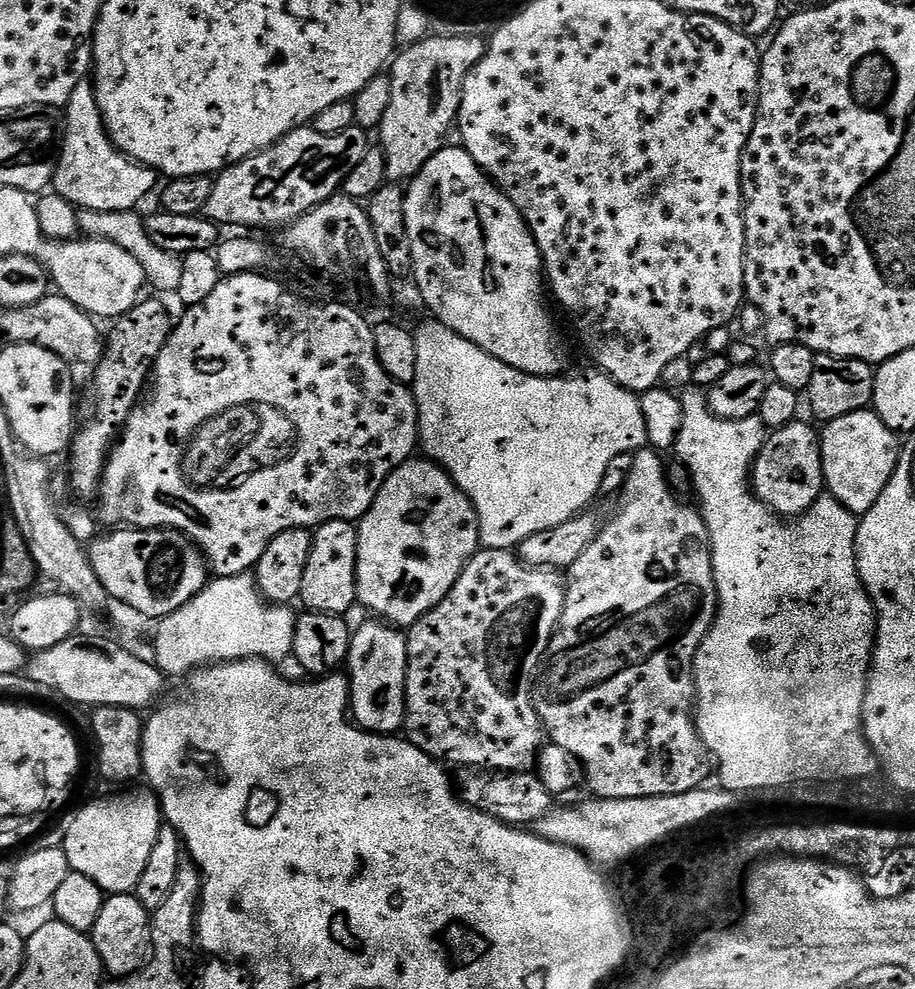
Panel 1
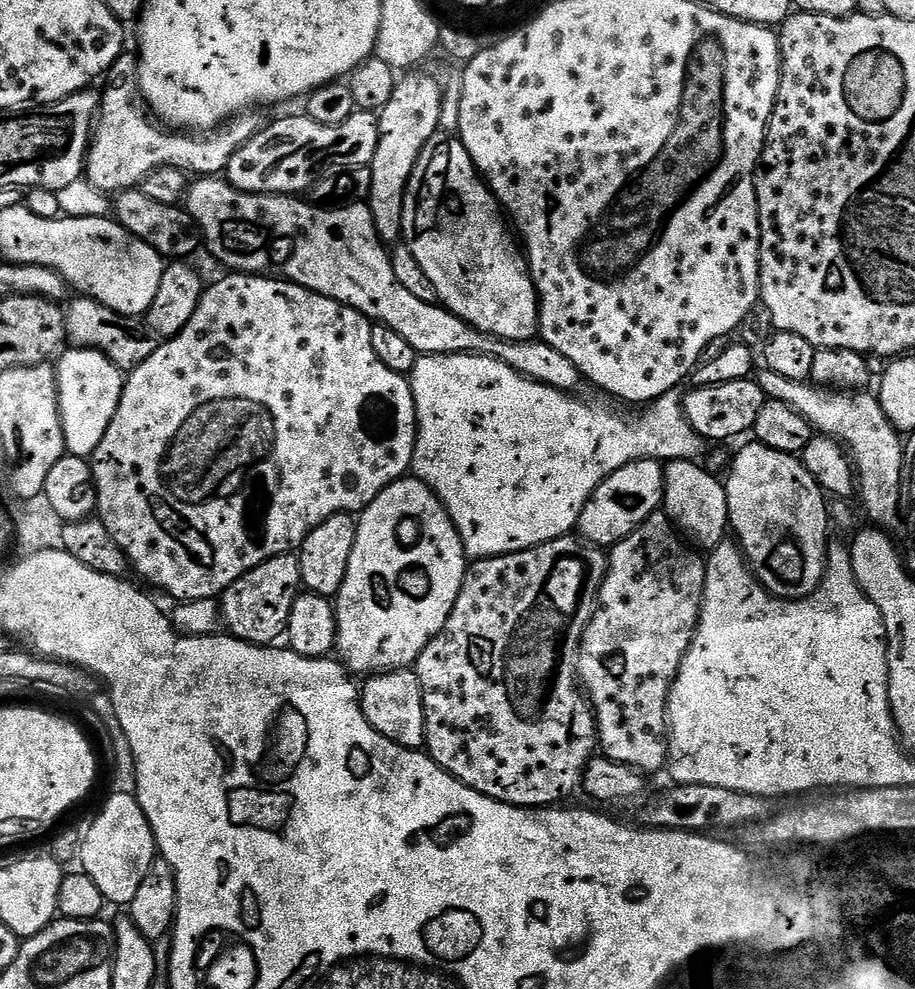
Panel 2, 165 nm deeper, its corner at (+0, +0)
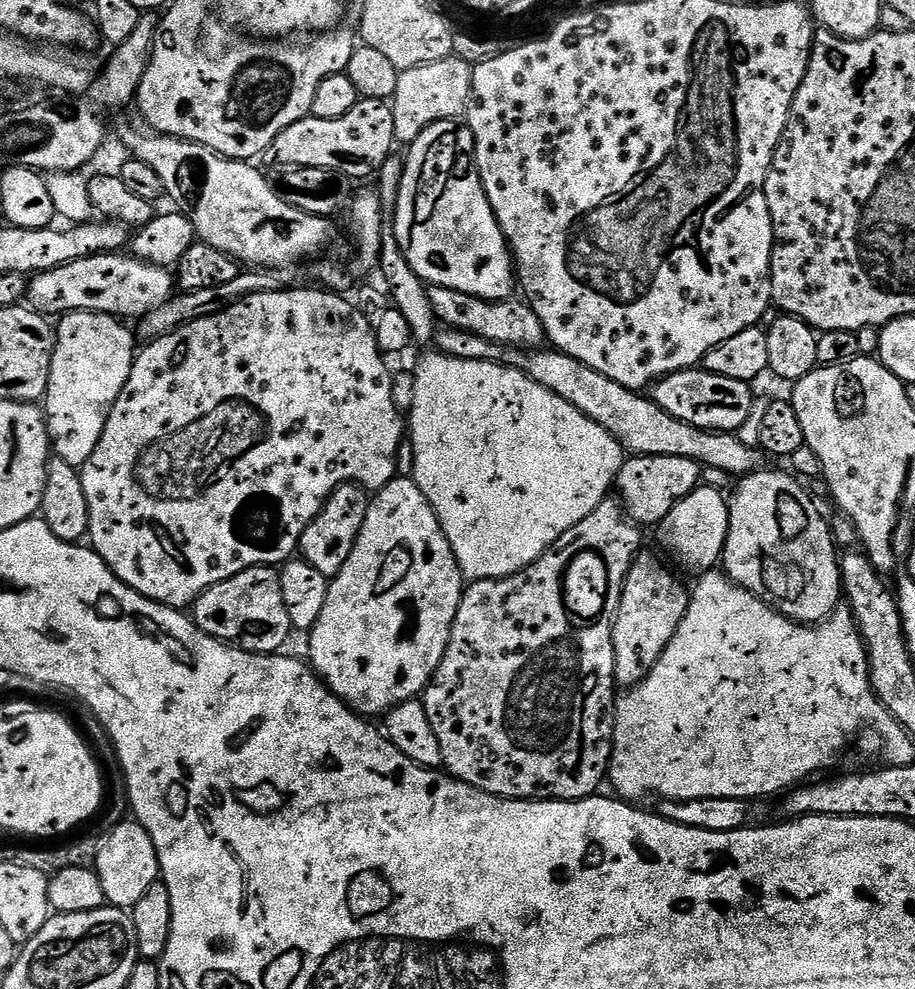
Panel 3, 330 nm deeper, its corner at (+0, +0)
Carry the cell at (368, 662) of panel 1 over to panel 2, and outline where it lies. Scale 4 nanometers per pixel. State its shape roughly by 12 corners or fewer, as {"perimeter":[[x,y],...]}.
{"perimeter":[[415,671],[378,672],[358,692],[378,734],[424,748]]}

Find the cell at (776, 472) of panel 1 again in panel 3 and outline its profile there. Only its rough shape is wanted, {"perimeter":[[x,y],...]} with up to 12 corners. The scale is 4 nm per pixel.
{"perimeter":[[749,472],[722,568],[797,624],[841,603],[832,532],[801,481]]}

